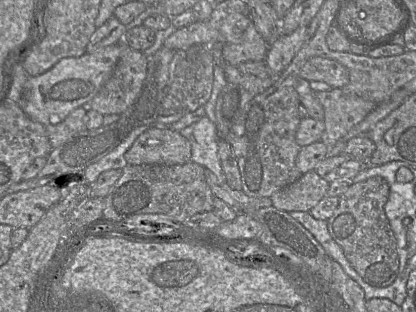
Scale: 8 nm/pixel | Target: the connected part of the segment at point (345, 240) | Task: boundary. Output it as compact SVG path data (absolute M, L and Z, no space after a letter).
M373 177L359 183L353 183L339 196L338 207L327 220L331 237L342 248L351 266L367 284L377 288L391 285L396 279L399 269L396 238L384 211L388 197L389 186L381 177Z

